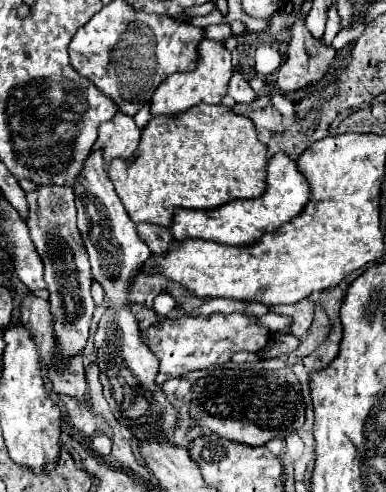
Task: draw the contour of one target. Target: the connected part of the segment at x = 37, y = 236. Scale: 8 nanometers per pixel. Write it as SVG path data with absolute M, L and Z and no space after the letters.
M37 187L37 191L27 193L29 199L29 221L31 239L45 265L45 281L49 285L49 303L55 317L57 339L61 339L61 355L77 355L85 349L89 337L89 323L93 317L93 297L91 297L91 267L81 235L75 225L75 203L73 189L69 187Z

